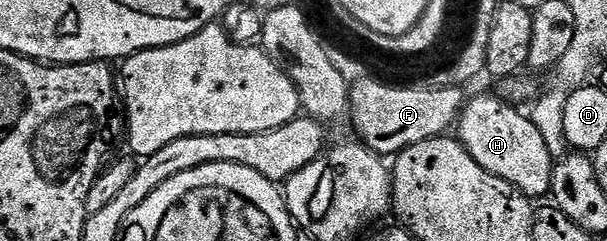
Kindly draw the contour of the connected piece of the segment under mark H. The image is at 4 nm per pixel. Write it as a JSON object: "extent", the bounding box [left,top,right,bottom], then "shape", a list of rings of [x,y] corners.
{"extent":[457,95,556,201],"shape":[[[475,95],[466,100],[457,120],[457,138],[463,148],[489,173],[509,181],[532,201],[552,194],[551,182],[556,156],[549,153],[545,140],[533,125],[530,114],[518,111],[506,98],[495,95]]]}

